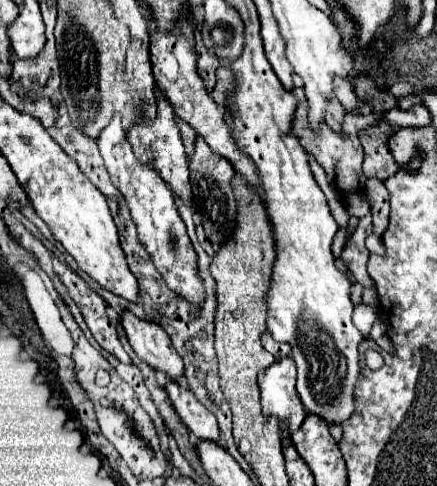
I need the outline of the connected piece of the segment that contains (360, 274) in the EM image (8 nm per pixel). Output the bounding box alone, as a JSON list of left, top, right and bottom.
[341,214,374,288]

